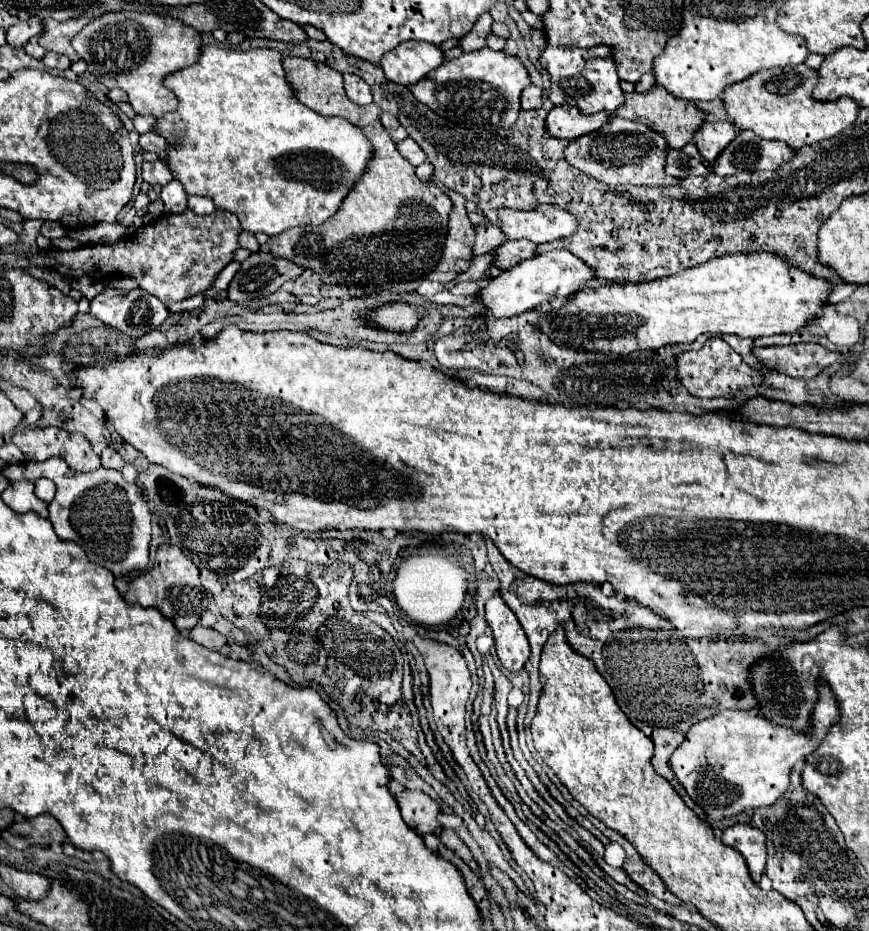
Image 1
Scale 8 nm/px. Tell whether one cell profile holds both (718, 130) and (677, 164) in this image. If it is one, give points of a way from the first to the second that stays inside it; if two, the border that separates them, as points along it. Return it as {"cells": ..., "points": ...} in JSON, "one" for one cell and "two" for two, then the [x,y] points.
{"cells":"two","points":[[693,142],[696,144],[696,147],[698,147],[698,151],[702,154],[702,157],[705,157],[713,166]]}

